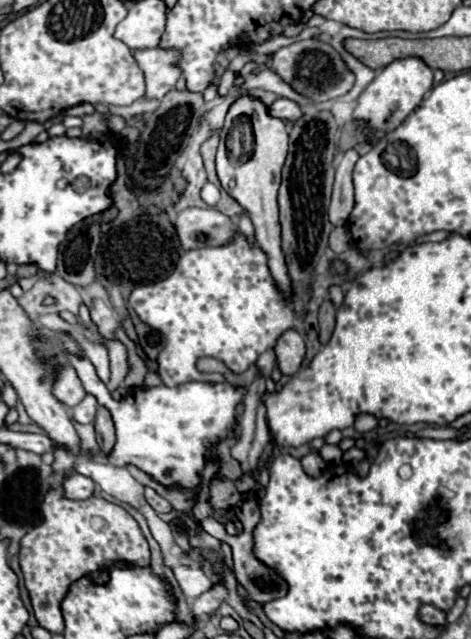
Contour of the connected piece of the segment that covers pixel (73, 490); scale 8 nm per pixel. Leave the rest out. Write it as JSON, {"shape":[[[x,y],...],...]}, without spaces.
{"shape":[[[72,474],[66,478],[62,488],[64,488],[64,496],[68,500],[86,500],[92,496],[94,482],[82,474]]]}

